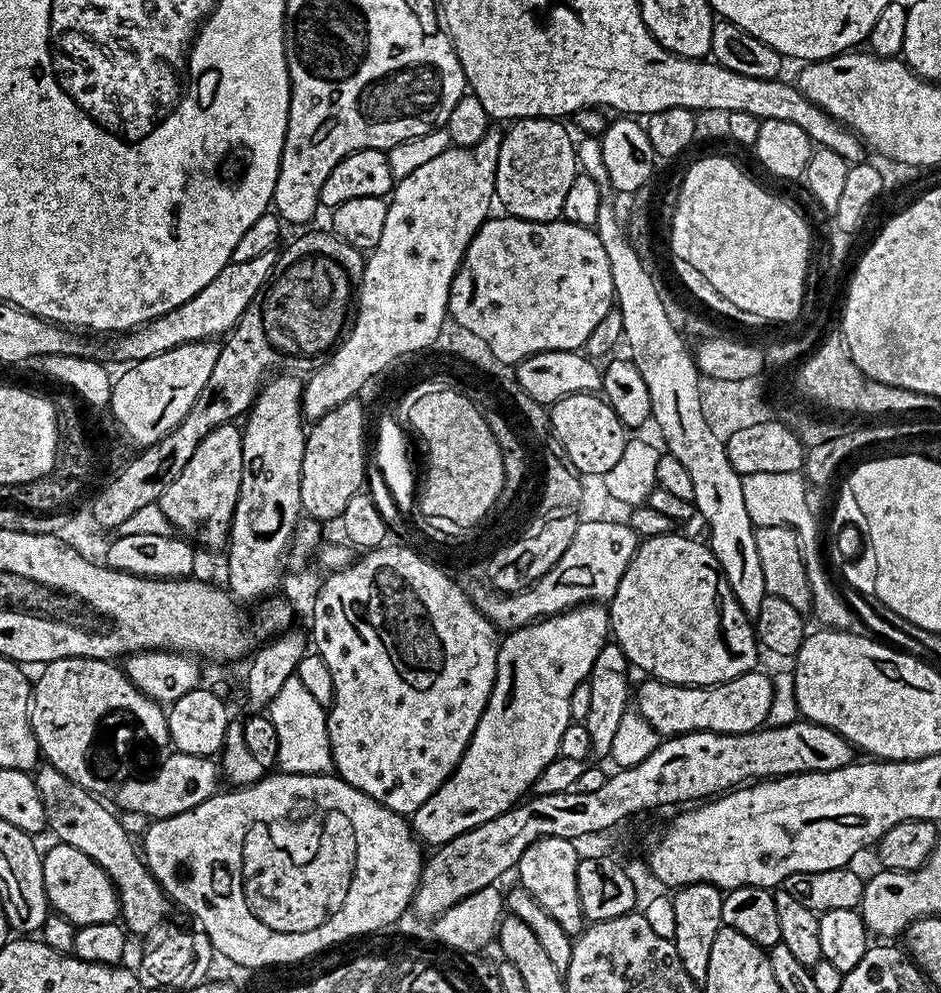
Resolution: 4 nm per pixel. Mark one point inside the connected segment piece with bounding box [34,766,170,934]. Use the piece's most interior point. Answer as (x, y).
(75, 817)

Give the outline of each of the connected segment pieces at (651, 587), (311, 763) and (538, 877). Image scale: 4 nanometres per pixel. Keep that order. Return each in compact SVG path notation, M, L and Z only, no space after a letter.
M669 534L666 536L649 536L647 539L643 541L636 549L636 557L630 562L630 566L626 570L626 574L622 574L622 578L618 582L618 590L612 595L610 601L610 632L614 637L615 643L619 644L622 651L625 652L625 656L628 659L629 665L641 668L642 671L648 672L644 674L651 674L657 680L665 680L667 684L687 684L689 686L707 686L710 684L721 684L722 682L726 682L727 680L733 680L734 678L738 678L742 674L746 674L747 672L753 671L757 667L756 664L756 652L758 653L758 641L756 638L756 629L754 627L753 621L750 619L748 613L742 610L742 606L736 599L734 598L734 594L730 590L730 582L726 582L726 578L724 577L724 571L720 568L720 563L718 562L718 558L714 558L714 554L712 553L712 549L708 547L707 543L701 542L700 544L696 540L691 540L688 536L676 536L677 534Z
M297 676L286 678L282 690L266 709L276 731L276 760L284 774L324 774L333 767L332 747L328 737L328 712L325 705L314 702L310 690Z
M542 838L519 853L519 887L525 888L539 904L550 913L569 934L576 934L585 927L584 911L578 898L578 866L581 853L576 853L577 845L566 838Z

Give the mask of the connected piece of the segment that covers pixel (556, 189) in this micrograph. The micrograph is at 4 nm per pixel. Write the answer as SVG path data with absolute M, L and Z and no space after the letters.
M532 116L528 120L518 120L512 128L500 137L498 150L498 170L496 171L495 199L504 207L503 211L518 220L532 220L536 224L556 222L562 216L562 202L566 202L566 193L570 191L570 182L578 174L576 144L572 136L563 128L561 121L556 118Z

